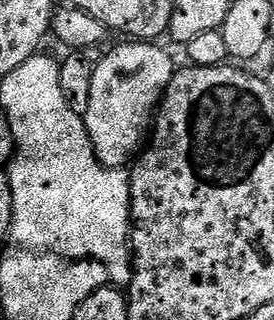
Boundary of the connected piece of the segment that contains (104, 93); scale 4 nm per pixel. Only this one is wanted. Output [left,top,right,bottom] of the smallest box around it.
[82,40,177,169]

